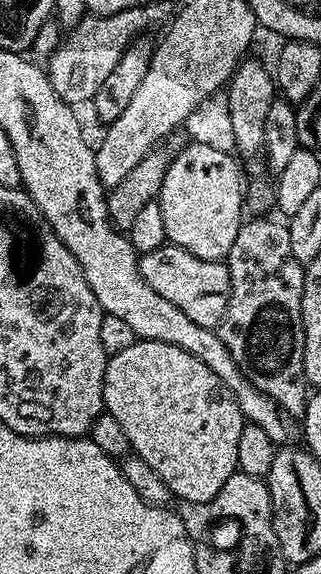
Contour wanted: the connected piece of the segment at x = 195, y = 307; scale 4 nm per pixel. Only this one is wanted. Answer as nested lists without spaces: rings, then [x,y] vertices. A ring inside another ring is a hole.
[[[165,244],[154,248],[154,252],[139,255],[142,280],[160,293],[170,304],[175,304],[194,320],[194,324],[219,327],[228,307],[230,296],[230,272],[223,261],[202,260],[182,248]]]

